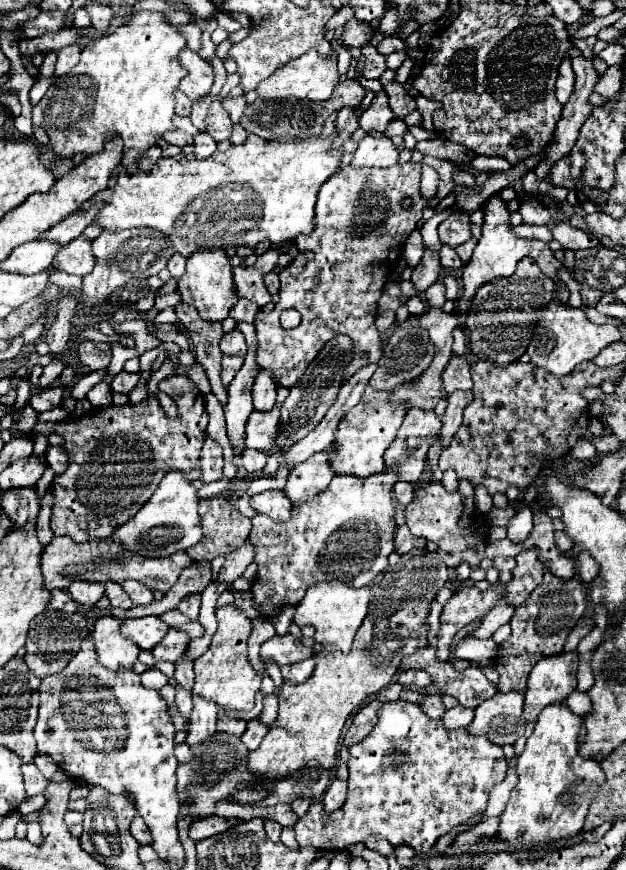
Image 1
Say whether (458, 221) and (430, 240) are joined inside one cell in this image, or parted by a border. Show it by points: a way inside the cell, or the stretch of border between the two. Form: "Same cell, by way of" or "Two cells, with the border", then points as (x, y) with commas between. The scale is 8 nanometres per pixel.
Two cells, with the border (442, 244), (439, 238), (438, 227), (441, 225), (441, 222), (444, 222), (452, 214), (452, 210)

